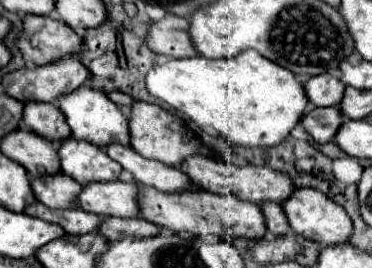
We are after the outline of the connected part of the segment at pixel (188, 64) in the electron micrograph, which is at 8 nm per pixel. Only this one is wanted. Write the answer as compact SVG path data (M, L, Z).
M254 49L242 51L236 59L206 59L198 55L154 65L146 75L146 87L154 97L188 115L198 127L214 127L222 137L244 147L274 147L282 143L310 107L304 85L296 75Z

